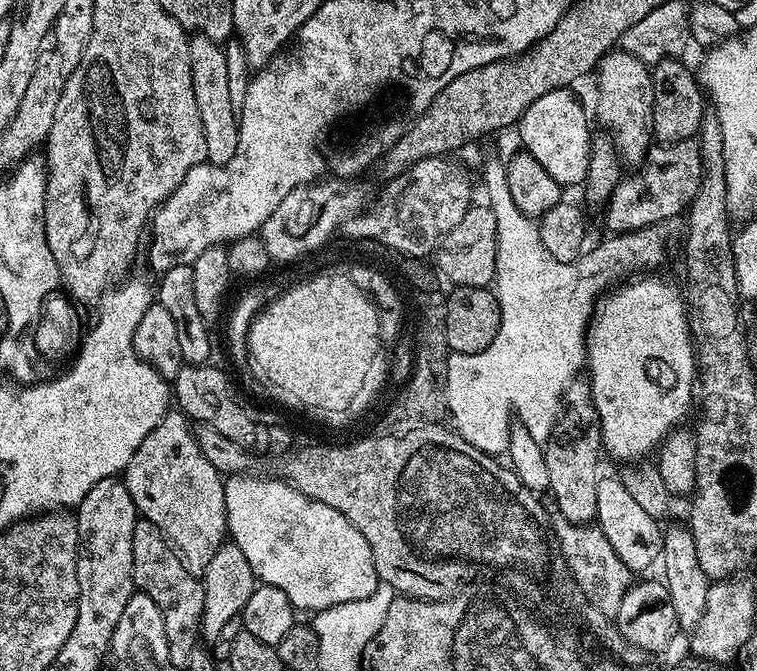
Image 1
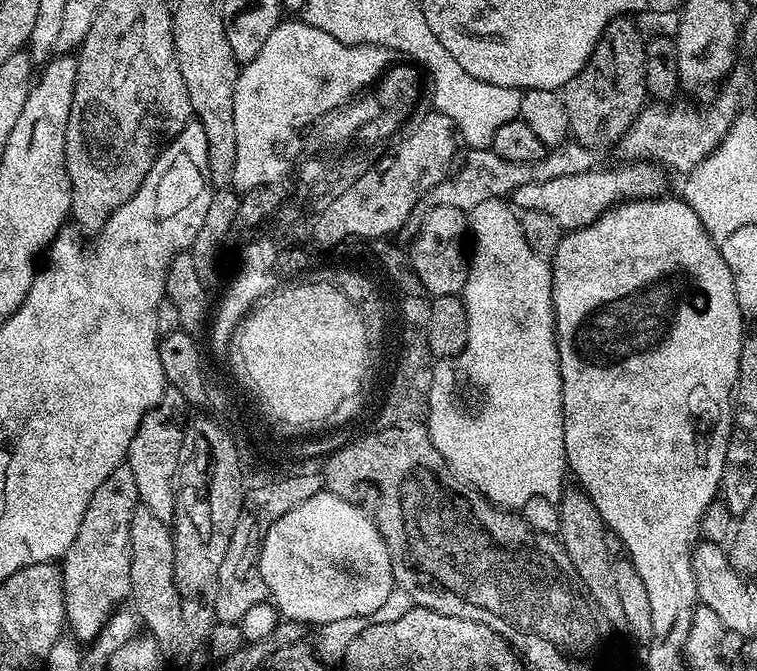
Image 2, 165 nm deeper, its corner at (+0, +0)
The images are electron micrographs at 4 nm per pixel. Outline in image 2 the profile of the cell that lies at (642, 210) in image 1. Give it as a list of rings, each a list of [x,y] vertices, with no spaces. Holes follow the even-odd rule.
[[[646,160],[624,162],[621,165],[621,168],[612,168],[609,171],[593,170],[582,174],[566,174],[562,178],[554,178],[546,182],[526,182],[526,186],[516,188],[510,200],[520,212],[550,214],[550,218],[554,218],[554,222],[558,222],[561,229],[575,230],[592,224],[603,212],[607,212],[608,209],[614,208],[618,204],[623,204],[629,200],[655,200],[667,193],[664,191],[668,188],[669,173],[661,165]]]

